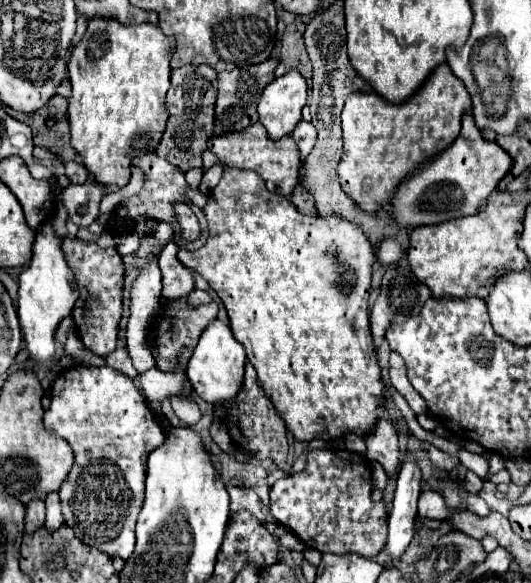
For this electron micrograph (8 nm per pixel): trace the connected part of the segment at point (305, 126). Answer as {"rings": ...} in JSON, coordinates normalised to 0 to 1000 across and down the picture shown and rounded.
{"rings":[[[567,208],[567,211],[556,218],[556,225],[548,228],[548,235],[556,238],[556,245],[559,245],[559,252],[563,252],[567,276],[574,276],[578,266],[586,262],[586,256],[589,256],[593,242],[597,242],[597,225],[593,225],[593,218],[589,218],[586,211],[578,211],[578,208]]]}

